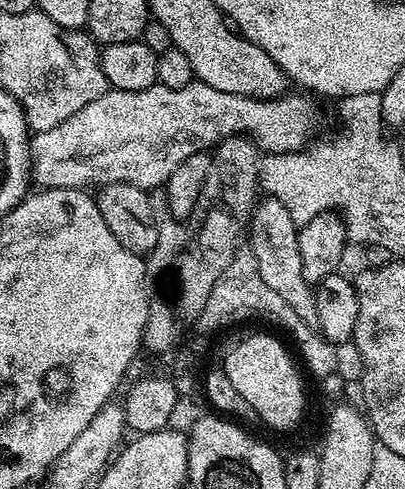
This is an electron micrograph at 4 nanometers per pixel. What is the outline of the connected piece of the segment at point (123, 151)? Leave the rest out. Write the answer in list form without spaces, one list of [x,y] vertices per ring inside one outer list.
[[[197,80],[188,83],[182,88],[168,88],[167,86],[159,86],[157,84],[144,88],[140,92],[128,92],[127,90],[107,89],[104,96],[100,96],[96,100],[92,100],[92,104],[88,104],[84,108],[80,108],[80,112],[76,112],[72,116],[68,116],[68,120],[64,120],[60,124],[56,124],[56,128],[48,128],[47,130],[37,131],[33,135],[30,144],[30,156],[32,159],[32,178],[39,187],[53,188],[56,186],[73,186],[86,184],[82,182],[98,182],[97,184],[109,184],[112,182],[123,182],[124,184],[132,184],[147,192],[153,191],[153,186],[161,187],[167,180],[168,176],[181,162],[186,162],[188,156],[193,154],[201,154],[209,151],[211,148],[223,142],[226,138],[235,136],[245,136],[254,141],[259,151],[266,154],[292,154],[295,150],[306,149],[308,143],[315,137],[314,129],[318,126],[318,110],[314,107],[314,102],[309,93],[298,92],[302,94],[293,94],[287,92],[279,94],[277,98],[254,98],[251,94],[237,94],[236,92],[222,92],[220,88],[214,88],[204,82]]]

